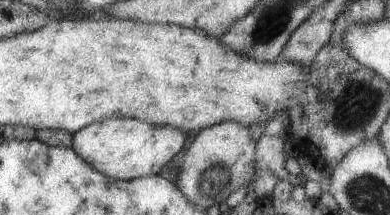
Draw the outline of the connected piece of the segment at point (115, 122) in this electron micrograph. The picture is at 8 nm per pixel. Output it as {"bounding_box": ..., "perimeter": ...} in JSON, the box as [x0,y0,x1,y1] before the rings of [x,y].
{"bounding_box":[70,116,189,180],"perimeter":[[[114,116],[74,132],[70,147],[100,174],[112,180],[131,180],[159,174],[180,149],[189,143],[189,138],[180,128],[153,126],[137,119]]]}

